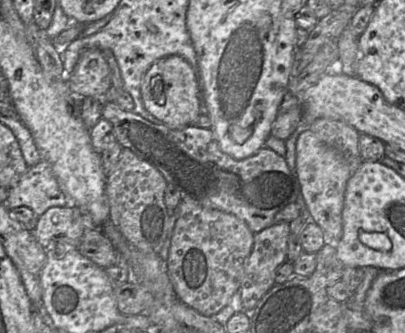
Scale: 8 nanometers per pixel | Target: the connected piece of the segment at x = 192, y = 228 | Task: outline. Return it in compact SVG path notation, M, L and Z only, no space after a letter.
M181 201L167 259L167 270L177 298L202 315L213 317L240 289L254 234L235 215Z

